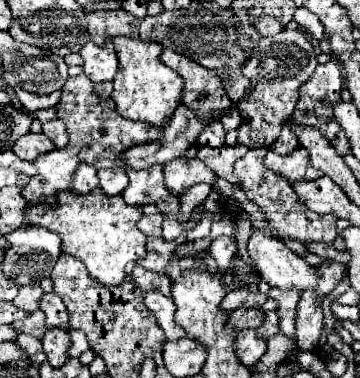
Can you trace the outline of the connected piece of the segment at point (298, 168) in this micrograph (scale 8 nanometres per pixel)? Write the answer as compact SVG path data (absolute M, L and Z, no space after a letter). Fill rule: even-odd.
M298 147L289 156L277 156L273 150L267 152L265 156L265 168L287 178L287 182L297 182L297 178L319 178L321 172L315 170L309 162L309 154L303 147Z

